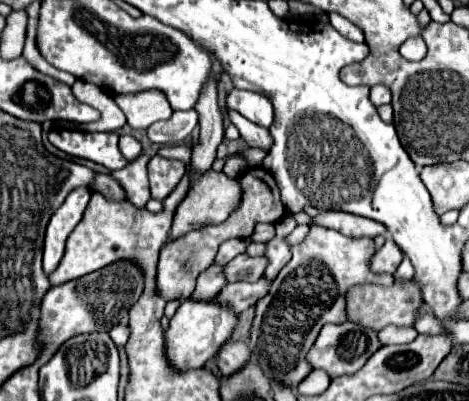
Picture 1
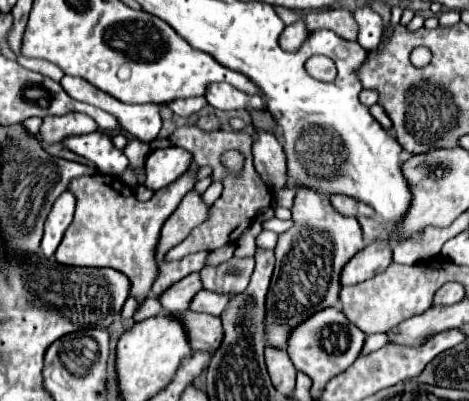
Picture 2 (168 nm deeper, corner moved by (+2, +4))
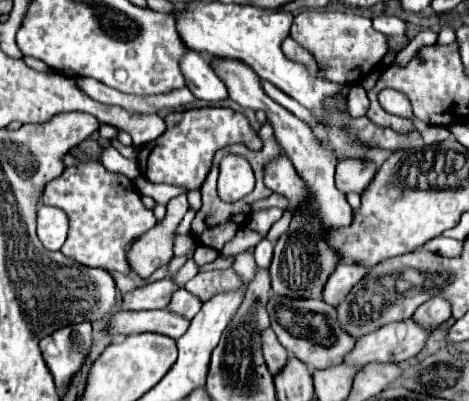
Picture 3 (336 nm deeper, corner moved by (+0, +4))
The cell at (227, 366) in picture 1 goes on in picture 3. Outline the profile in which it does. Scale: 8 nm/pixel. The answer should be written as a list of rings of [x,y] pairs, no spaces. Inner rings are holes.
[[[139,310],[139,312],[117,312],[111,316],[107,332],[113,336],[127,336],[139,332],[157,332],[169,338],[181,338],[191,320],[169,312],[169,310]]]

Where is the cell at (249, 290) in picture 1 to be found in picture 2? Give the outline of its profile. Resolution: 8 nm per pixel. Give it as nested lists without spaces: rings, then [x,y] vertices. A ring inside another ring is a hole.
[[[201,290],[197,292],[197,296],[193,296],[189,308],[193,312],[207,312],[207,314],[213,314],[213,316],[219,316],[225,306],[229,304],[229,294],[215,294],[215,292],[209,292],[209,290]]]

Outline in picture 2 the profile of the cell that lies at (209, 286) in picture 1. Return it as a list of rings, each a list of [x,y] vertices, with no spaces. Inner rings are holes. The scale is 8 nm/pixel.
[[[193,272],[189,276],[185,276],[183,280],[171,284],[161,296],[159,302],[163,306],[163,310],[167,312],[181,312],[189,308],[189,300],[201,290],[201,280],[199,280],[199,272]]]

